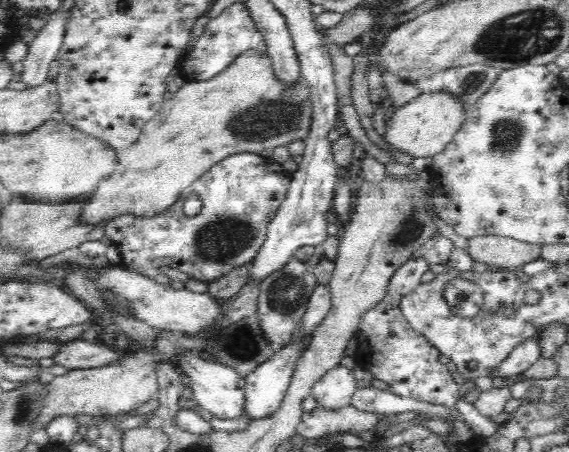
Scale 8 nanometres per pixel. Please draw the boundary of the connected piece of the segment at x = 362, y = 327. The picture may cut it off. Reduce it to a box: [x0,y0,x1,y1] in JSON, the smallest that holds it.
[350,234,463,409]

